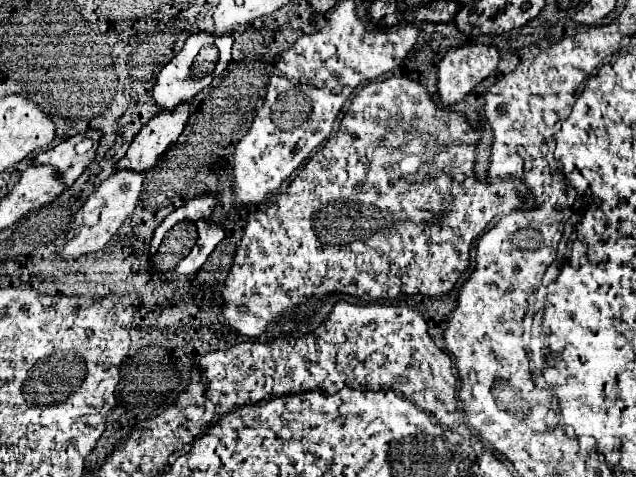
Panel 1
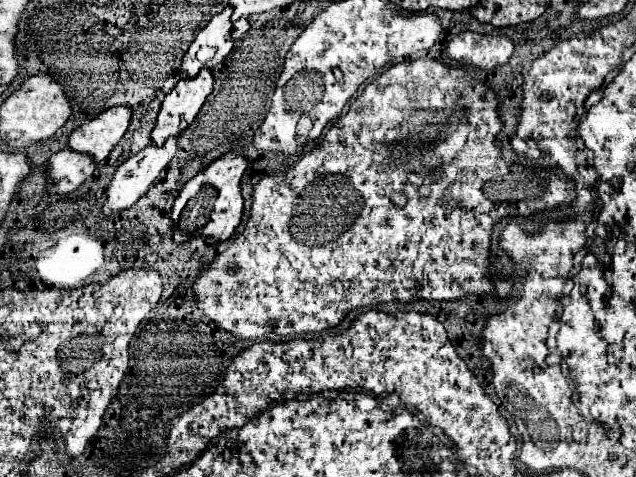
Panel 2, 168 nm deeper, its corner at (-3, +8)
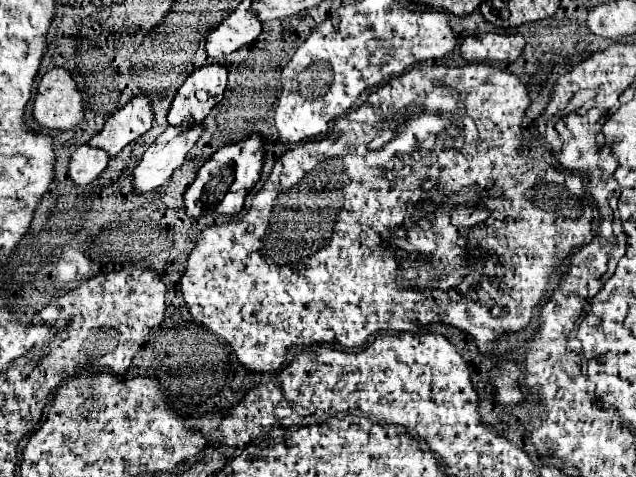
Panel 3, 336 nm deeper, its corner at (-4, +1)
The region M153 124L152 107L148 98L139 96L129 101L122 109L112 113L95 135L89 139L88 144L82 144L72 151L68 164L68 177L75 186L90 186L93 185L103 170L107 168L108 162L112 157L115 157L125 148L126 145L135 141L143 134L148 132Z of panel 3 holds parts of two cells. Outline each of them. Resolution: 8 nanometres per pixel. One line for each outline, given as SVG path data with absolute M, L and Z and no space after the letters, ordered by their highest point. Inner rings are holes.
M139 96L112 113L103 128L92 135L88 145L103 149L111 159L126 145L148 132L152 124L153 112L148 98Z
M82 144L72 151L68 164L68 177L75 186L93 185L110 161L103 149Z

